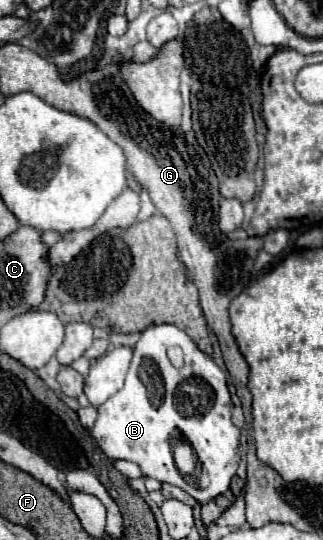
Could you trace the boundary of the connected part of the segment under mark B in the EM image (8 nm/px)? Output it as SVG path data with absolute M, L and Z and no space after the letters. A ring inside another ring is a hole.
M151 325L141 333L133 347L133 359L123 389L97 407L99 417L91 429L91 435L109 459L133 461L141 467L145 477L175 485L203 505L229 489L241 461L241 431L231 421L231 407L233 403L227 389L227 377L219 365L205 355L179 327ZM167 351L181 351L181 361L173 363ZM177 405L185 405L185 409L177 413ZM197 415L211 415L211 437L207 437L207 441L191 441L197 437L197 433L207 433L205 423L201 423ZM179 437L191 445L207 447L207 453L203 449L201 455L197 455L197 463L191 473L181 473L177 469L173 449L179 443ZM201 467L209 471L207 475L211 475L211 481L199 481Z

